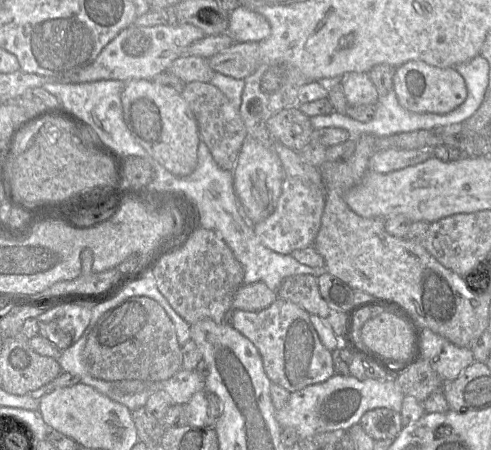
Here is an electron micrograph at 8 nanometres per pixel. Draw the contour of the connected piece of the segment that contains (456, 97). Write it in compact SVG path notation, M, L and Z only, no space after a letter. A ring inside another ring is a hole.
M416 60L396 67L393 90L401 106L415 113L449 113L463 104L468 94L466 83L455 68L436 67Z

